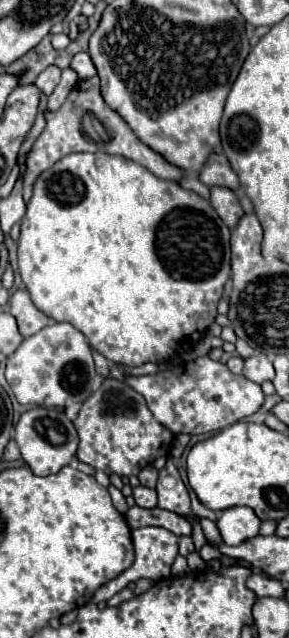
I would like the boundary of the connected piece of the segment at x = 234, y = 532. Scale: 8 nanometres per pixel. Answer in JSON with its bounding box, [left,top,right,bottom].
[217,507,259,545]

